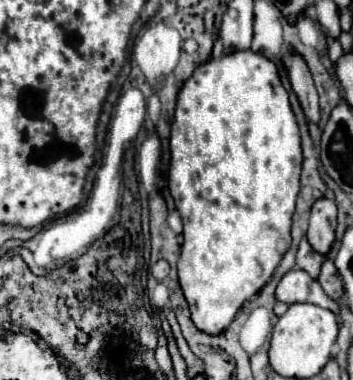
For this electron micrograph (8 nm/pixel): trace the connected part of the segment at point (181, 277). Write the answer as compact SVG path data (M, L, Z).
M238 51L232 55L222 55L218 59L208 59L204 67L198 67L194 75L184 83L184 87L178 93L178 103L176 103L176 115L172 123L172 135L170 135L170 175L168 175L168 187L170 193L176 201L176 209L182 215L184 223L184 243L182 243L182 255L178 261L178 281L182 287L182 293L190 305L190 317L196 329L208 333L208 335L222 335L232 319L236 317L238 309L250 301L274 275L278 263L282 261L284 253L292 245L290 229L292 229L292 215L294 215L294 205L300 189L300 169L302 169L302 149L300 149L300 131L298 123L294 119L290 99L286 89L280 83L276 65L268 61L262 53L252 53L252 51Z

